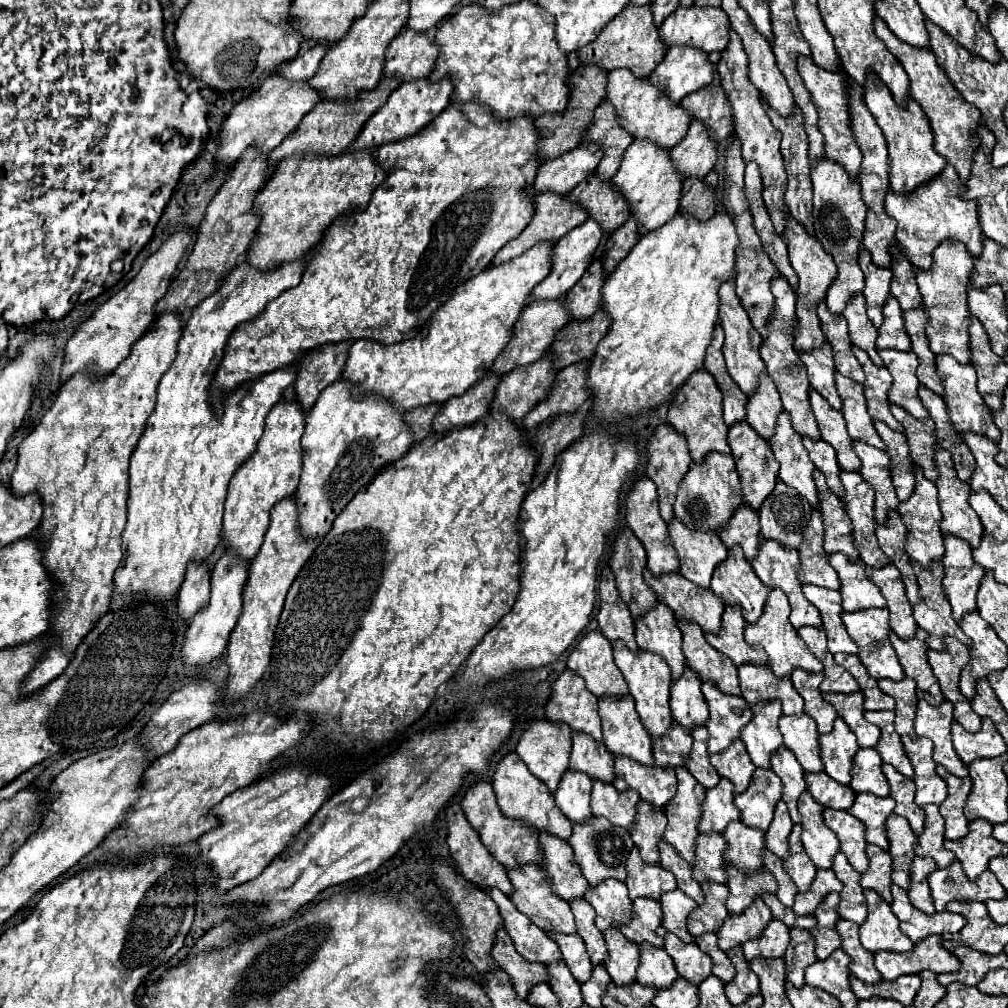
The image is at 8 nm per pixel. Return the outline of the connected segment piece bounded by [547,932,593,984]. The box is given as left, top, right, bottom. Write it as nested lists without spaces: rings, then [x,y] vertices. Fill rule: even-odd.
[[[547,932],[551,940],[557,942],[563,962],[569,966],[571,974],[583,984],[591,976],[591,960],[587,956],[587,950],[583,948],[583,940],[579,940],[577,934],[561,934],[561,932]]]

